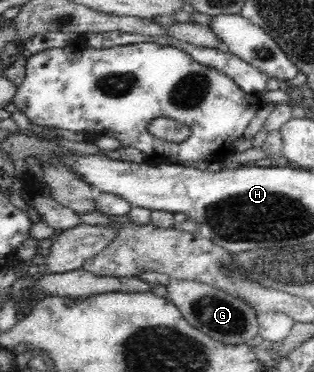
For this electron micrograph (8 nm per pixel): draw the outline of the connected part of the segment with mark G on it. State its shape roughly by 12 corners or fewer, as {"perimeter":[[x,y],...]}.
{"perimeter":[[169,279],[167,298],[189,324],[249,345],[258,314],[201,282]]}

